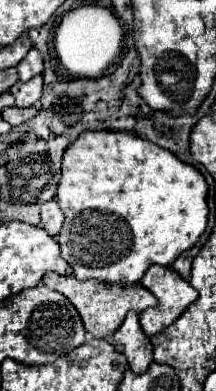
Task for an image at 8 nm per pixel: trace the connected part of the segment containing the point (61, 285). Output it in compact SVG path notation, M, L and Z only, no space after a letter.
M46 273L42 277L42 283L62 295L66 295L70 299L70 303L76 307L76 311L80 313L82 317L82 323L86 327L86 333L88 337L98 337L98 339L104 339L104 337L110 337L114 333L114 329L120 327L120 323L124 321L126 313L130 309L134 311L144 311L148 307L154 307L158 305L158 299L146 291L140 283L134 283L134 285L116 285L116 283L102 283L102 281L78 281L76 277L64 277L64 275L58 275L58 273Z

